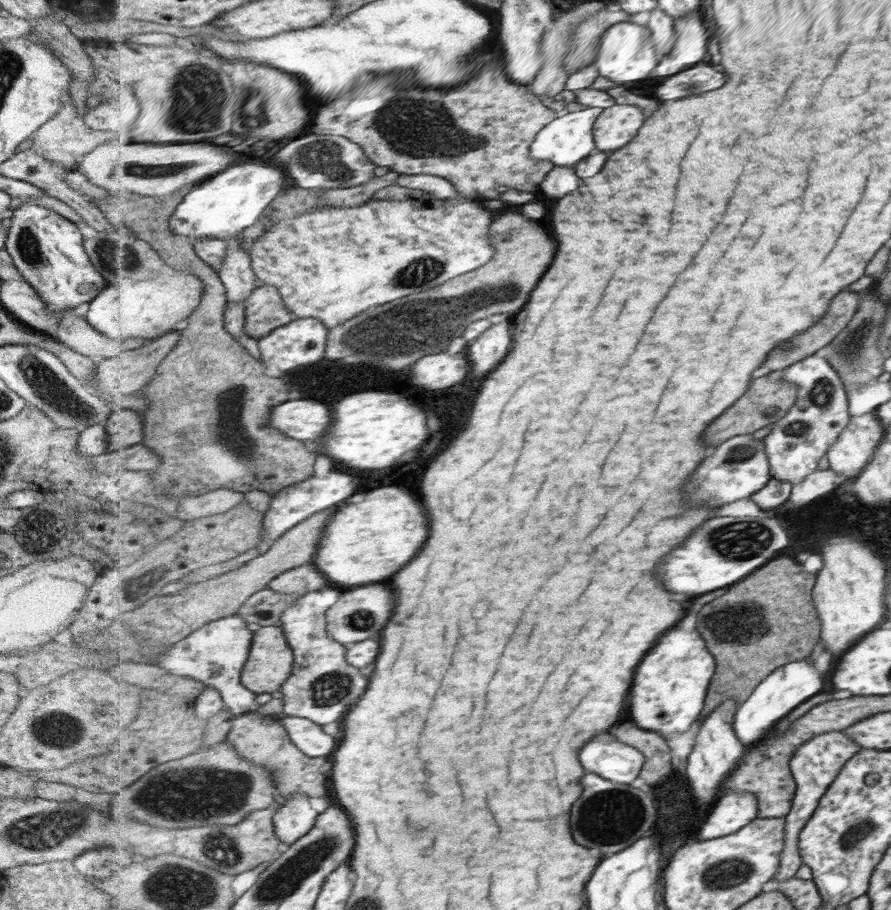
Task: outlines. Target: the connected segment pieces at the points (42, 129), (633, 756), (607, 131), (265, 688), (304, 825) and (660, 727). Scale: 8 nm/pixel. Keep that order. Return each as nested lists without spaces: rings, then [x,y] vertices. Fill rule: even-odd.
[[[66,91],[66,96],[62,98],[62,107],[52,116],[47,122],[44,122],[35,132],[31,134],[31,146],[29,149],[33,149],[37,154],[40,154],[43,158],[50,160],[52,163],[63,165],[67,171],[72,170],[73,164],[77,156],[83,157],[89,151],[93,150],[99,143],[103,142],[103,135],[100,131],[93,131],[85,123],[84,120],[75,113],[75,107],[71,103],[69,94]]]
[[[597,736],[583,748],[583,764],[605,780],[630,785],[641,774],[645,756],[629,744],[605,742],[605,736]]]
[[[615,103],[604,109],[594,126],[597,150],[609,152],[629,144],[645,124],[645,112],[639,106]]]
[[[280,624],[261,627],[254,633],[252,649],[241,674],[241,684],[255,693],[280,692],[294,671],[295,653]]]
[[[294,794],[285,799],[285,803],[275,815],[276,835],[283,844],[289,844],[289,847],[314,829],[320,815],[317,810],[311,808],[309,797],[311,796]]]
[[[675,628],[647,654],[639,672],[635,672],[635,684],[631,686],[631,720],[641,729],[659,732],[667,736],[687,732],[699,722],[706,707],[711,681],[716,673],[717,660],[706,640],[697,630],[685,632]]]

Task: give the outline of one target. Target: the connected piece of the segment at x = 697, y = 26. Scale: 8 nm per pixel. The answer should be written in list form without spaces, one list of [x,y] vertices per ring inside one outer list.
[[[698,13],[677,19],[674,24],[678,36],[677,42],[673,50],[661,58],[658,67],[651,72],[649,77],[667,76],[668,78],[703,62],[707,56],[707,48],[709,44],[713,44],[713,36],[715,36],[714,33],[705,30],[703,24],[702,16]]]

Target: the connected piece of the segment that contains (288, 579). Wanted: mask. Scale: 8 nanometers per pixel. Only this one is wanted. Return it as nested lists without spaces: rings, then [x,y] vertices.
[[[309,562],[280,574],[269,583],[269,587],[277,592],[306,595],[321,590],[325,584],[324,572],[314,562]]]

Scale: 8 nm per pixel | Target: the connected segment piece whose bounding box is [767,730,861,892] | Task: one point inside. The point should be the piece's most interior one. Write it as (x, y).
(814, 765)

